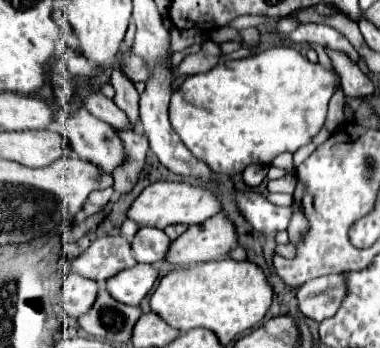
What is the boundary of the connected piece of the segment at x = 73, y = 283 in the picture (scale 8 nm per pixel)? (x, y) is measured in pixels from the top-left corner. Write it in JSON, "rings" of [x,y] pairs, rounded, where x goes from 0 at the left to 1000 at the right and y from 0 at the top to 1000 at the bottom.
{"rings":[[[179,787],[163,816],[153,874],[184,914],[205,914],[211,902],[232,897],[237,874],[247,874],[253,845],[258,845],[258,816],[247,816],[247,805]]]}

